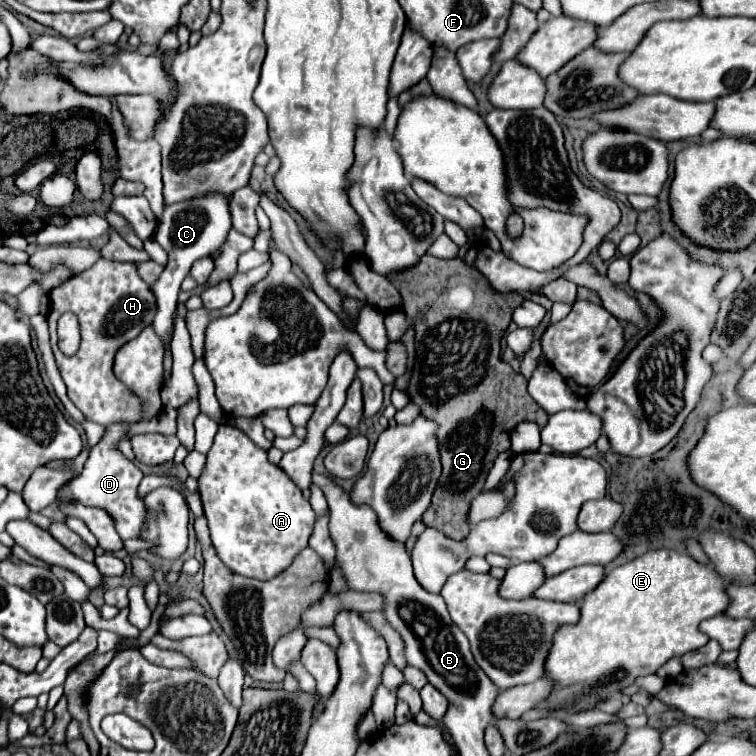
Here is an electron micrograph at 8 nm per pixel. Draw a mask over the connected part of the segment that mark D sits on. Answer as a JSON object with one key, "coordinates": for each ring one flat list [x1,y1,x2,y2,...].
{"coordinates":[[113,423,107,427,105,437,99,445,91,447,89,459,85,461,85,467,81,475,77,475,73,481,69,481,65,487,59,489,57,501,59,503,81,503,85,507,99,507,107,511,113,517,115,529,121,537,135,537,139,535,143,527,143,499,137,497,137,487,143,479,143,473,135,467,135,463,127,461,117,449,115,443,125,439,125,431,129,425,125,423]]}

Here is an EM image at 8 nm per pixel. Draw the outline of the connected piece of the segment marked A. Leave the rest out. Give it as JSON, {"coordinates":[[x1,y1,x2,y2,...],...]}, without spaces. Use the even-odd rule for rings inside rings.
{"coordinates":[[219,425,215,443,207,453,207,465,199,479,199,495,211,531,211,541,221,561,235,573,269,581,287,567,287,553,299,553,308,545,317,515,309,501,303,499,299,487,283,469,267,461,267,451,257,447,243,431,231,425]]}

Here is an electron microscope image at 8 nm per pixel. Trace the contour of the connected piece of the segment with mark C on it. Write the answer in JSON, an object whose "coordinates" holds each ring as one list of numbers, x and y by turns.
{"coordinates":[[205,195,203,199,189,199,183,203,175,203,175,205,167,207,163,217,159,219,155,239,171,255,171,259,165,265,165,271,159,277,159,283,155,283,151,289,155,291,155,297,159,301,159,313,153,319,153,327,155,327,155,331,159,331,159,335,165,343,171,339,173,311,177,307,179,287,181,287,183,279,187,277,193,261,217,251,225,243,231,227,233,227,231,211,229,211,229,203,227,203,225,195]]}

